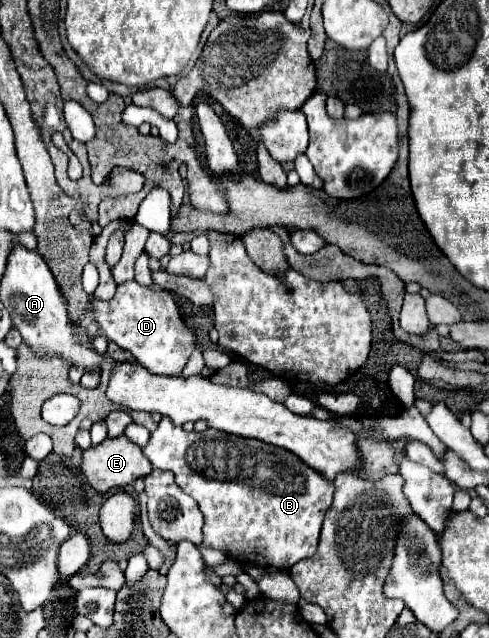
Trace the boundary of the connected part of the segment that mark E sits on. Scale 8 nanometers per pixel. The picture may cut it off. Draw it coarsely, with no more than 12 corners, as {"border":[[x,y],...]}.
{"border":[[125,435],[83,451],[81,471],[99,493],[151,473]]}

